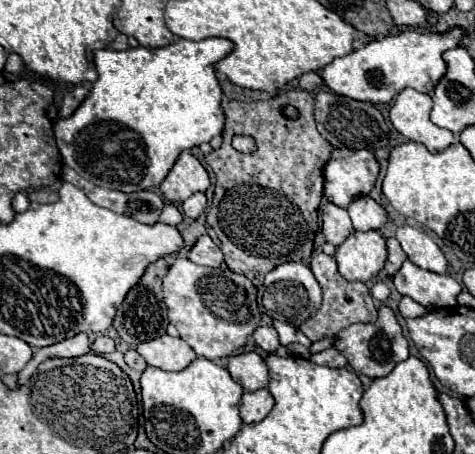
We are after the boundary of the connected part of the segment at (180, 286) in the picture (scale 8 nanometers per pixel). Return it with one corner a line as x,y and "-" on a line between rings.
176,259
164,277
164,303
170,323
178,329
180,337
206,359
230,357
244,347
262,317
256,293
256,287
244,275
232,273
226,265
212,269
196,265
190,259

